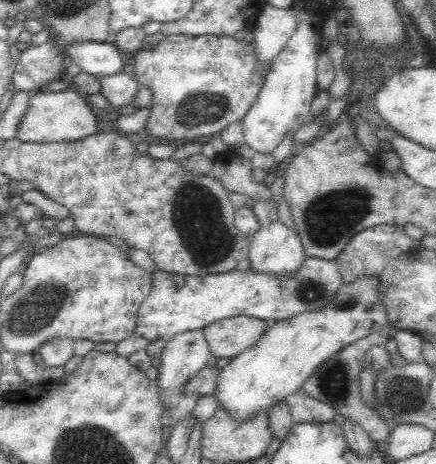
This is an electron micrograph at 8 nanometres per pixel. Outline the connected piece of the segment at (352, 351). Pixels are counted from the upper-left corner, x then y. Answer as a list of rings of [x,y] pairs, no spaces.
[[[385,324],[380,330],[371,332],[371,335],[365,335],[361,339],[357,339],[354,343],[349,343],[346,347],[341,347],[337,353],[331,355],[329,359],[325,359],[322,363],[319,363],[319,367],[307,377],[307,380],[303,382],[301,390],[307,396],[317,399],[323,404],[331,406],[335,410],[335,415],[343,415],[345,420],[351,421],[353,425],[361,427],[368,435],[369,438],[381,446],[386,438],[391,434],[393,425],[389,425],[379,416],[375,415],[375,412],[367,406],[361,395],[361,386],[359,375],[363,371],[363,366],[366,365],[366,353],[371,346],[374,345],[386,345],[391,346],[391,341],[397,333],[397,328],[391,326],[391,324]]]

